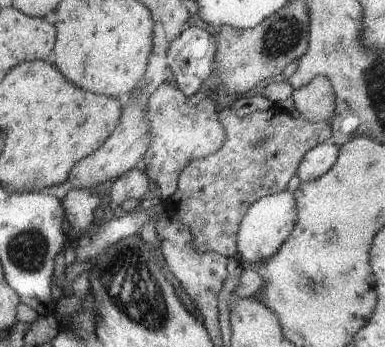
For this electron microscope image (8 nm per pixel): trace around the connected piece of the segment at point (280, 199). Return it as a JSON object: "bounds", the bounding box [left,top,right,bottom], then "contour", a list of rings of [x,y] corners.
{"bounds":[237,190,297,266],"contour":[[[287,190],[259,198],[247,210],[237,232],[238,259],[243,266],[253,266],[279,252],[289,238],[297,220],[297,204],[292,192]]]}

